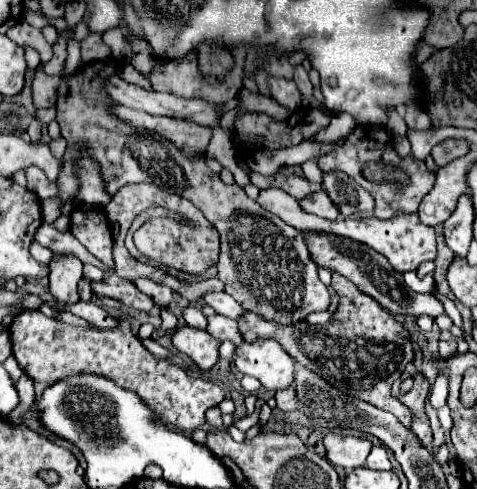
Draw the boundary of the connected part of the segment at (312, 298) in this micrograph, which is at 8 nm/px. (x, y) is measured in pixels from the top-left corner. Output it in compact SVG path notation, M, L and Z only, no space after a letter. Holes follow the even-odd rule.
M94 63L98 71L80 71L74 79L60 83L56 97L56 121L66 139L66 153L62 171L56 179L58 195L42 199L42 219L52 223L62 215L64 203L76 199L80 181L74 161L86 151L100 165L102 181L108 195L114 195L114 185L126 185L130 181L148 181L160 189L176 193L192 201L204 217L220 233L220 261L204 277L216 275L224 283L224 291L230 293L246 311L258 313L268 321L282 325L302 321L312 311L326 311L330 305L330 291L318 279L316 263L312 261L304 235L298 229L286 225L280 217L262 209L252 201L238 185L224 185L216 173L212 173L204 157L186 159L172 143L156 133L146 133L132 125L124 125L120 119L108 113L112 101L102 91L104 77L110 73L110 63ZM112 167L120 167L118 175L112 175Z

